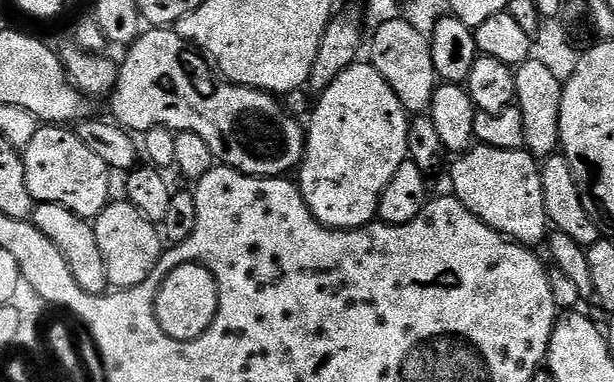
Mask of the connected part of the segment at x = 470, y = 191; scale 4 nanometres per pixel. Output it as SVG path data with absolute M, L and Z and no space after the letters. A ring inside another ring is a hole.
M474 144L468 151L456 158L453 170L449 173L449 181L453 184L452 196L461 202L461 206L471 215L475 215L487 227L508 237L519 245L537 247L546 240L547 230L550 228L549 216L543 203L543 185L538 158L524 148L515 150L501 150L497 147Z

